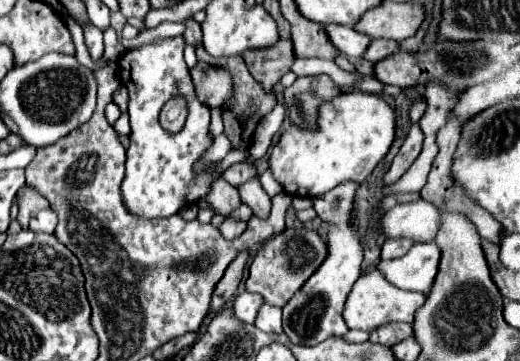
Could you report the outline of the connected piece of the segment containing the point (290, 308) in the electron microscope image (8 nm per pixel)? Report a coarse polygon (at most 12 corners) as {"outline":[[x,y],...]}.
{"outline":[[358,183],[314,197],[332,225],[328,257],[284,307],[292,343],[348,333],[342,309],[360,277],[350,225]]}

